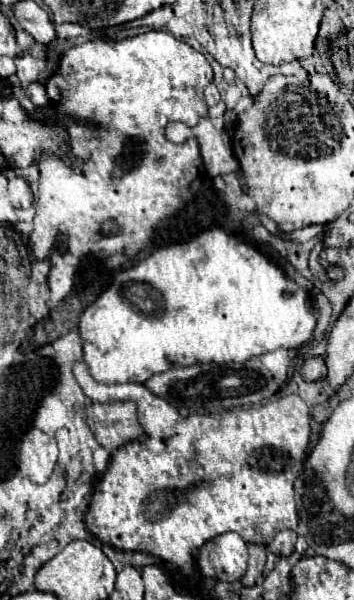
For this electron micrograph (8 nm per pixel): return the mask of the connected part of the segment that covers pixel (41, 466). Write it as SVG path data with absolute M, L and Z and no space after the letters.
M32 429L18 449L16 458L20 459L16 475L32 481L34 485L44 485L44 481L48 481L52 475L56 457L58 457L56 439L42 433L40 429Z

